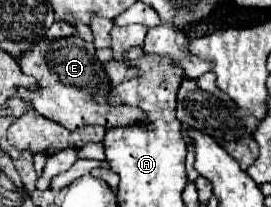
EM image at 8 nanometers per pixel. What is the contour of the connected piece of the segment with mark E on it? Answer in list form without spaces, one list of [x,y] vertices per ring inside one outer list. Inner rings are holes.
[[[79,35],[65,37],[65,39],[43,39],[41,43],[33,45],[17,59],[21,71],[31,75],[37,81],[37,91],[19,89],[21,97],[33,105],[37,113],[55,123],[75,131],[83,125],[103,125],[103,127],[125,127],[129,123],[139,123],[143,117],[139,109],[127,105],[107,105],[105,97],[109,97],[109,79],[103,71],[101,61],[95,55],[93,43],[83,41]]]

